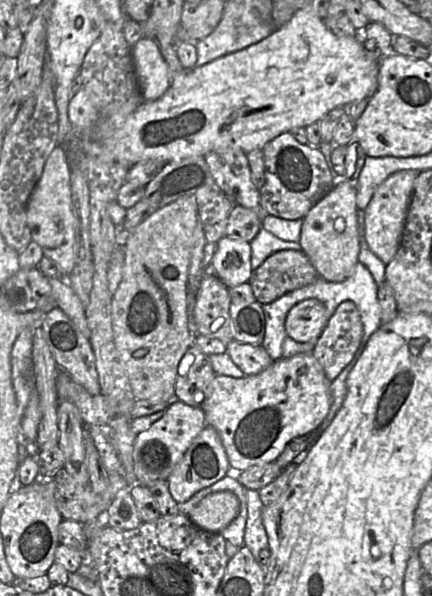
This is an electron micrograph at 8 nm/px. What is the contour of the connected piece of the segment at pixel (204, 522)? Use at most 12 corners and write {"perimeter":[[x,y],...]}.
{"perimeter":[[229,491],[204,497],[187,515],[220,533],[238,515]]}

